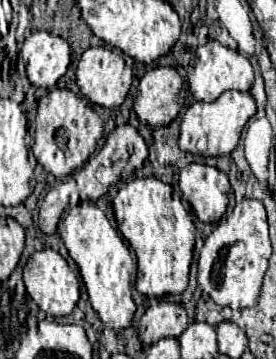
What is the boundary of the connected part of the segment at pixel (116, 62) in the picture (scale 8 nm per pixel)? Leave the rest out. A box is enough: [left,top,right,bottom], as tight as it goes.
[76,48,132,108]

